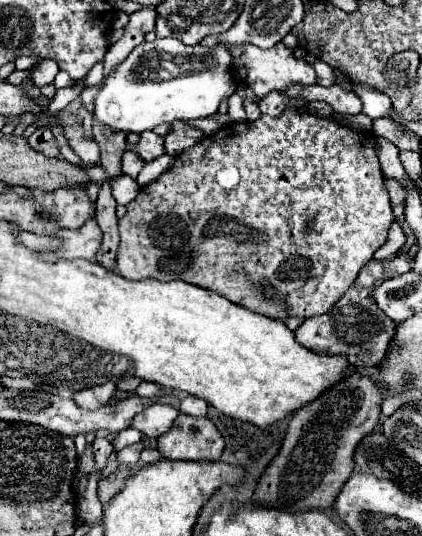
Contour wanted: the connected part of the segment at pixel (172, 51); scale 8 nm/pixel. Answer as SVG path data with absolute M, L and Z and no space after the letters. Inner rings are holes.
M178 39L142 43L108 75L104 75L94 101L94 119L102 127L124 133L142 133L174 119L202 119L218 111L222 97L236 91L230 73L230 53L222 47L206 49L184 45Z

